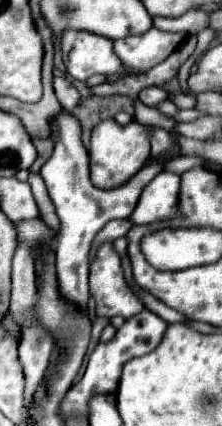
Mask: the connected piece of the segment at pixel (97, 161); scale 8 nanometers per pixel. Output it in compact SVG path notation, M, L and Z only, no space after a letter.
M103 119L91 129L91 143L89 143L89 173L91 183L97 189L115 189L127 183L151 157L149 133L147 127L131 121L129 125L119 125L115 119Z

